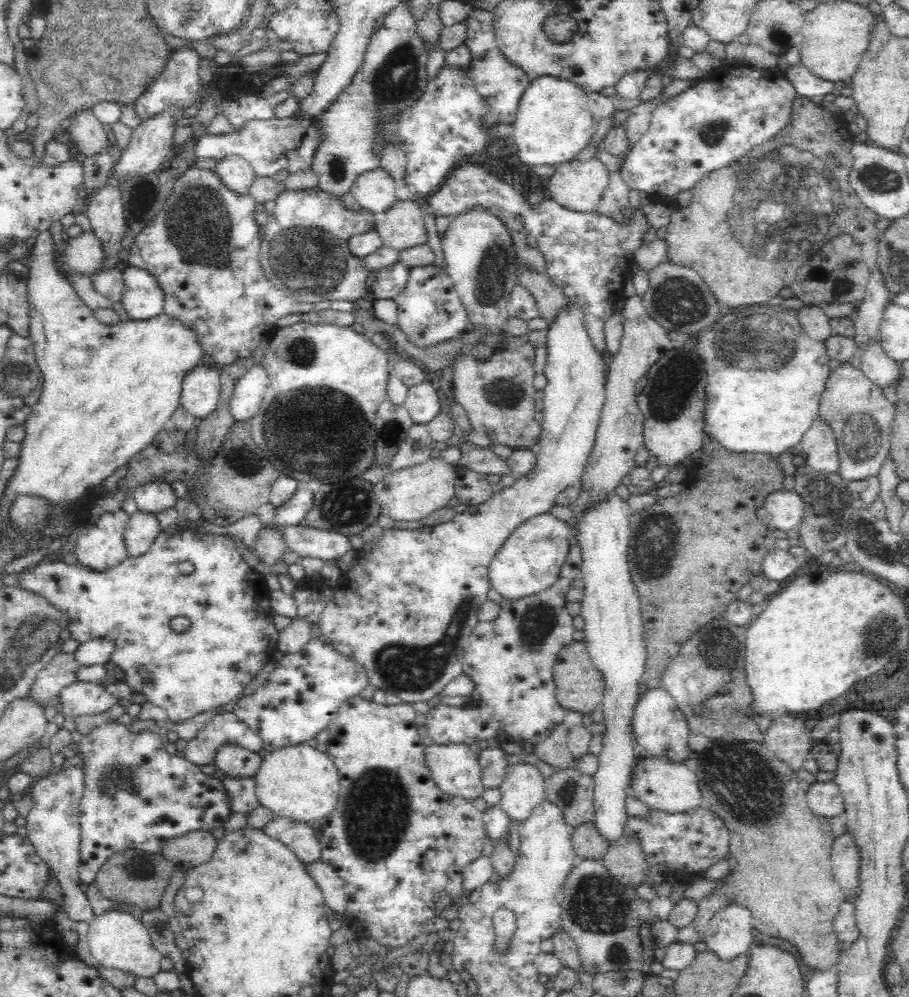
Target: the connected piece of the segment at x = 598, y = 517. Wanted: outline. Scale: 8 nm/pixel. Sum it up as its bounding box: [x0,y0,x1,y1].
[578,493,647,846]

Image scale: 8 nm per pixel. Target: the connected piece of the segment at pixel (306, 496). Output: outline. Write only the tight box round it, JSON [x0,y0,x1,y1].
[274,487,313,526]

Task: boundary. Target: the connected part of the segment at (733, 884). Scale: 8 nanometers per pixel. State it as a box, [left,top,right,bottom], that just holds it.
[698,742,846,970]

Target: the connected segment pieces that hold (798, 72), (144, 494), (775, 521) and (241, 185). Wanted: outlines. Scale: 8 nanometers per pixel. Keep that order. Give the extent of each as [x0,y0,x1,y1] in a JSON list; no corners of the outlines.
[[784,62,834,100],[132,480,176,512],[764,490,805,532],[215,154,257,193]]

